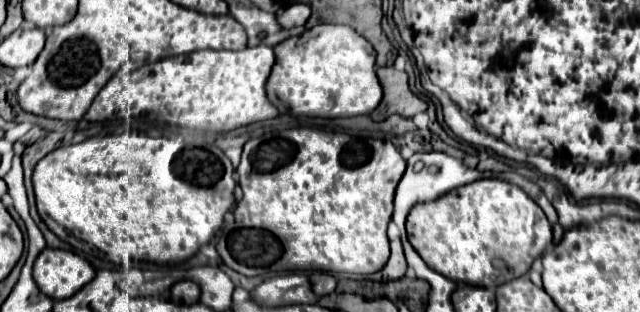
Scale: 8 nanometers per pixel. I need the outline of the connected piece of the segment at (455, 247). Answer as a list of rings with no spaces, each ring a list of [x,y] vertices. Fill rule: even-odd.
[[[479,179],[465,187],[457,187],[435,201],[417,203],[407,217],[407,235],[409,243],[421,253],[423,261],[437,273],[463,281],[469,285],[497,287],[509,279],[525,275],[535,257],[543,253],[547,243],[551,243],[551,223],[539,205],[517,185],[511,185],[501,179]]]

